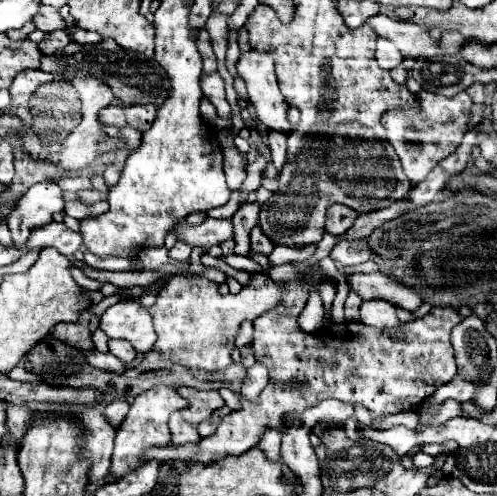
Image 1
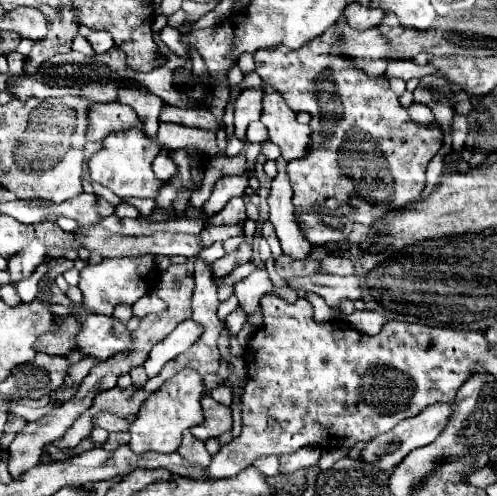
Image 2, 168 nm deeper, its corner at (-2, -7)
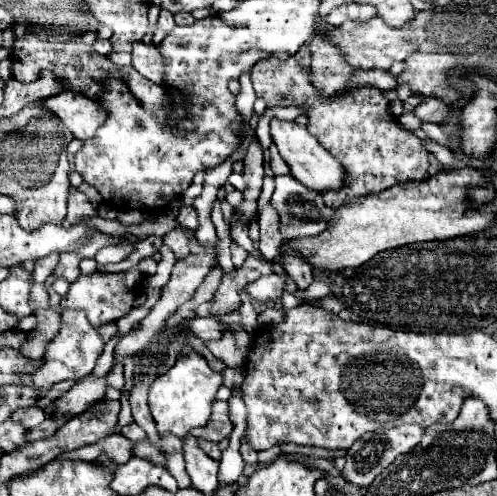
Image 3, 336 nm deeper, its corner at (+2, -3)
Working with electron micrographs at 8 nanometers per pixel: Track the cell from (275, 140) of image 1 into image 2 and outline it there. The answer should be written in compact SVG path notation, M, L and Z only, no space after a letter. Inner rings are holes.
M283 158L277 160L279 174L271 182L271 192L269 192L269 220L275 226L277 238L281 242L283 254L287 254L293 260L305 260L313 248L311 242L303 238L299 232L297 220L295 220L295 208L293 208L293 190L287 180L285 172L287 162Z

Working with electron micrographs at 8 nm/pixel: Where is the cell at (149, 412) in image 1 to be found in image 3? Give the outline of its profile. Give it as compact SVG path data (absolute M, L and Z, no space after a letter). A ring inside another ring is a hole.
M193 352L185 358L179 358L175 366L167 374L159 376L149 388L149 408L157 424L157 432L159 434L171 432L177 438L185 438L189 430L207 424L211 414L211 404L221 384L223 376L215 374L201 354Z

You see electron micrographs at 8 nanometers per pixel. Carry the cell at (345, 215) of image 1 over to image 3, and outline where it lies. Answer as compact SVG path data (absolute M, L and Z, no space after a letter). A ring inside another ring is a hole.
M289 174L275 176L275 192L271 204L279 212L281 234L285 240L307 238L299 234L317 236L327 230L333 218L333 210L323 204L319 192L311 192Z

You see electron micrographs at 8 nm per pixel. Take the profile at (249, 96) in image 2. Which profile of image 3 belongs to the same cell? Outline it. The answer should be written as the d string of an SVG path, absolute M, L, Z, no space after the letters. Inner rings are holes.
M307 44L297 54L289 56L287 60L279 60L277 56L267 56L267 58L259 60L251 68L251 80L253 80L253 88L255 88L257 96L263 98L269 108L273 104L295 104L299 108L305 108L308 117L308 131L343 164L343 168L345 168L343 188L327 190L323 194L325 204L343 206L347 200L353 200L353 198L359 198L359 196L365 196L371 192L383 192L383 190L387 190L395 184L403 184L407 180L425 180L427 178L427 172L431 166L431 162L429 162L431 154L425 150L425 146L413 132L405 130L397 122L397 118L389 110L389 102L383 96L383 90L379 90L375 86L359 86L359 88L351 88L351 90L339 90L333 96L325 96L311 82L311 52L309 52Z

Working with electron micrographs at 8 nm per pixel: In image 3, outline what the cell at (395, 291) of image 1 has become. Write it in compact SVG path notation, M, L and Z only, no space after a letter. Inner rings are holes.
M271 274L271 276L261 276L255 282L247 284L247 292L257 300L257 302L267 302L275 300L285 292L285 274Z

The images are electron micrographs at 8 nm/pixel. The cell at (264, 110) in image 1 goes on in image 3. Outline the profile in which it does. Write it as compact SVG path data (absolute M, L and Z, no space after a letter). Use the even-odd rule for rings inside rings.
M273 118L271 120L271 138L281 154L281 158L289 164L291 168L291 176L297 178L303 186L315 190L315 192L323 192L329 188L339 188L343 182L343 166L339 164L339 160L327 152L319 140L315 136L311 136L307 132L305 126L299 126L297 122L287 122L287 120L279 120Z

